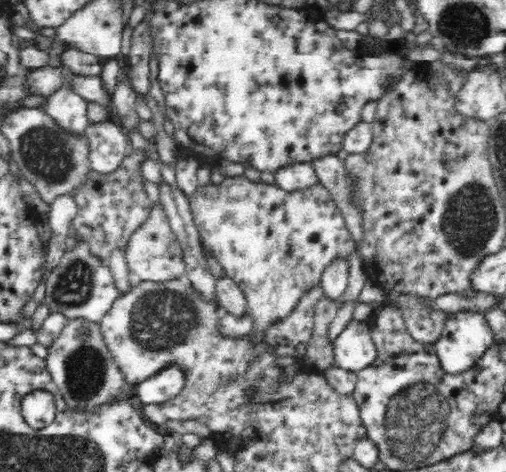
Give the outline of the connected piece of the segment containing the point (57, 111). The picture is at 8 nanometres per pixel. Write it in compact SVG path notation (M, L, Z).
M65 80L62 87L45 99L44 110L60 126L76 133L84 133L91 121L88 119L89 101L84 99L70 80Z

